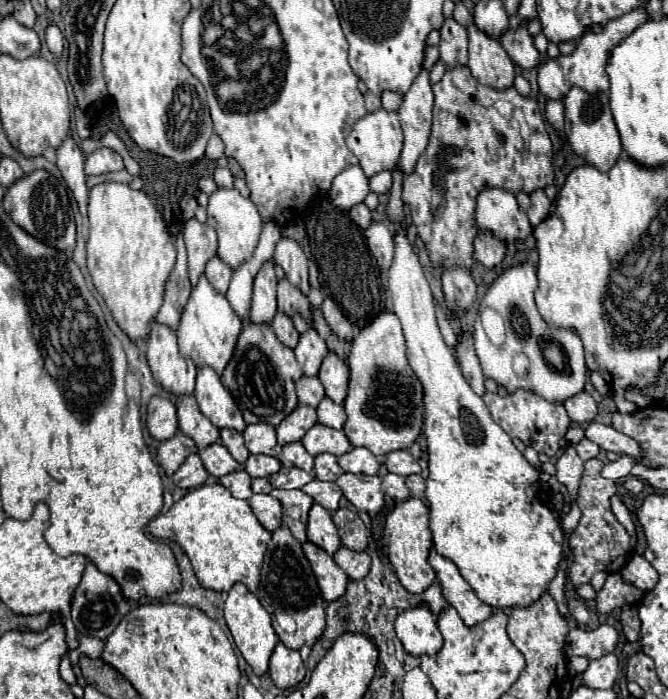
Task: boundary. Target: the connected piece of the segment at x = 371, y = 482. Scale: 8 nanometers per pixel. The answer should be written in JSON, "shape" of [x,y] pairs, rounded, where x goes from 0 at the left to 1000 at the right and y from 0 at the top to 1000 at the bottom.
{"shape":[[[513,678],[504,684],[504,695],[513,701],[516,712],[537,730],[549,732],[555,741],[573,727],[576,707],[570,701],[567,681],[546,678]]]}

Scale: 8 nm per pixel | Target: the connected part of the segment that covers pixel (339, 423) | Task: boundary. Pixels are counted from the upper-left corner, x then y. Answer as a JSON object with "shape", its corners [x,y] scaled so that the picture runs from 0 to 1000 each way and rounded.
{"shape":[[[493,569],[481,572],[481,578],[475,581],[475,595],[478,595],[478,607],[501,612],[501,615],[513,615],[513,607],[516,607],[516,598],[519,598],[513,581],[501,578]]]}

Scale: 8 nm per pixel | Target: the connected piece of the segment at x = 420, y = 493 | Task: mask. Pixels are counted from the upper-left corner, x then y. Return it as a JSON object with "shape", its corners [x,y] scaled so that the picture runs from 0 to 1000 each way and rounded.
{"shape":[[[615,678],[615,681],[609,681],[606,692],[609,692],[609,698],[615,701],[615,710],[621,710],[621,712],[627,712],[627,715],[633,715],[633,718],[639,721],[639,712],[636,712],[636,687],[633,687],[630,678]]]}

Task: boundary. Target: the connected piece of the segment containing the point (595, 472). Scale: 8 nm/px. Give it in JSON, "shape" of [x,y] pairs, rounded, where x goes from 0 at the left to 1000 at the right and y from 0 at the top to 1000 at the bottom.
{"shape":[[[897,655],[879,658],[876,675],[873,675],[870,692],[867,692],[864,724],[870,727],[870,744],[852,770],[852,781],[858,787],[858,807],[855,807],[852,827],[861,838],[879,835],[885,830],[885,824],[897,815],[927,818],[945,795],[945,790],[942,790],[945,787],[945,767],[924,747],[921,735],[915,732],[915,721],[912,721],[912,712],[924,704],[921,690],[900,684],[900,670],[903,670],[903,661]]]}

